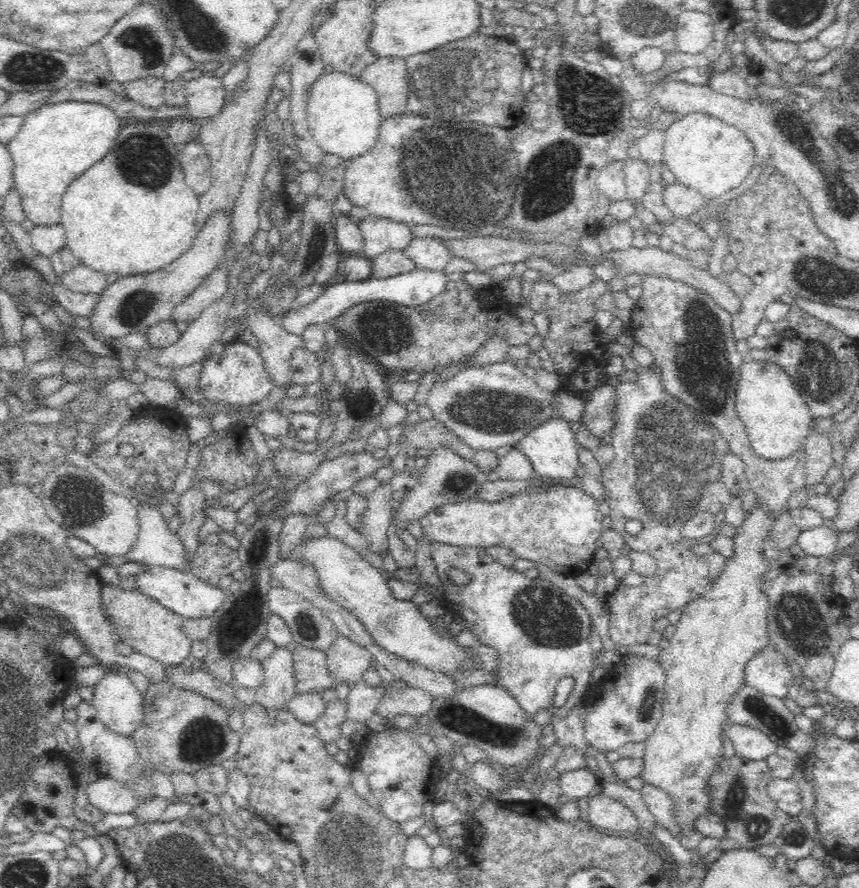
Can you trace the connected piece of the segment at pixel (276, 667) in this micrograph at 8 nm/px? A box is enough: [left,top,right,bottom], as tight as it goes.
[255,648,297,711]

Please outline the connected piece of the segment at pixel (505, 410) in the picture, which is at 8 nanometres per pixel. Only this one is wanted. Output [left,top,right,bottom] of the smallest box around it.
[426,359,559,451]

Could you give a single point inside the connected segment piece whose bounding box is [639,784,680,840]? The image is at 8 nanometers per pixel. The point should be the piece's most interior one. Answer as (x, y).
(658, 801)

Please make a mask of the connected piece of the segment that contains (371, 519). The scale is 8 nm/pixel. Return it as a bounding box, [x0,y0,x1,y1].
[358,482,393,554]

